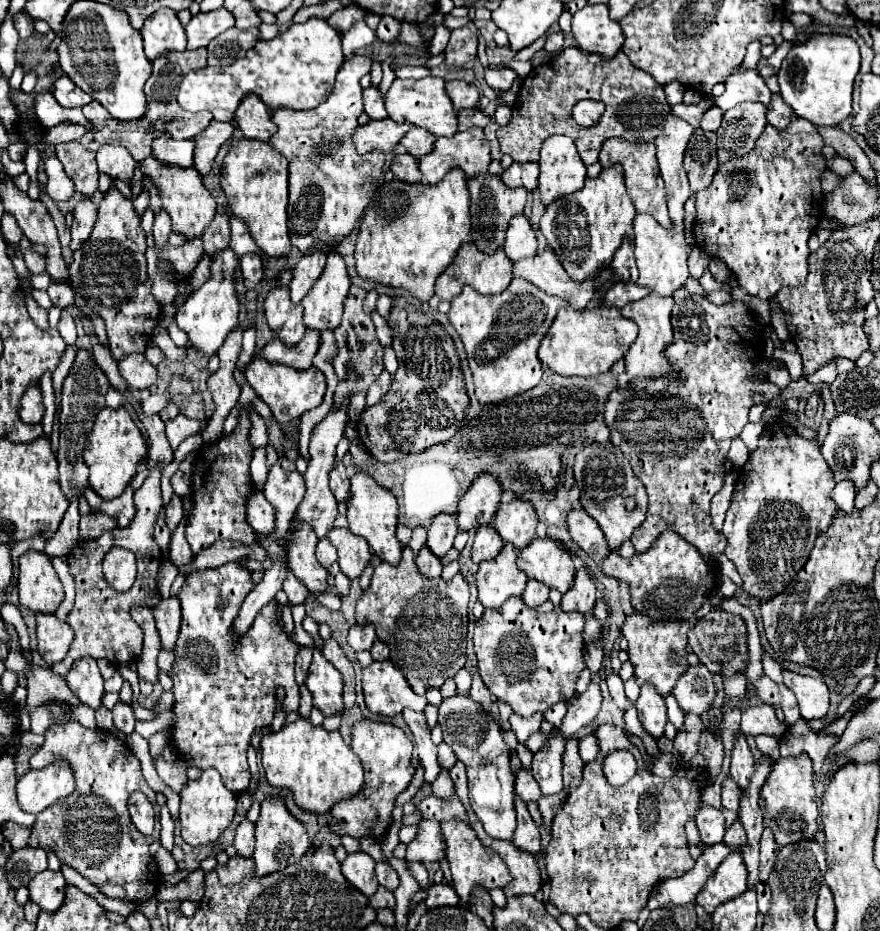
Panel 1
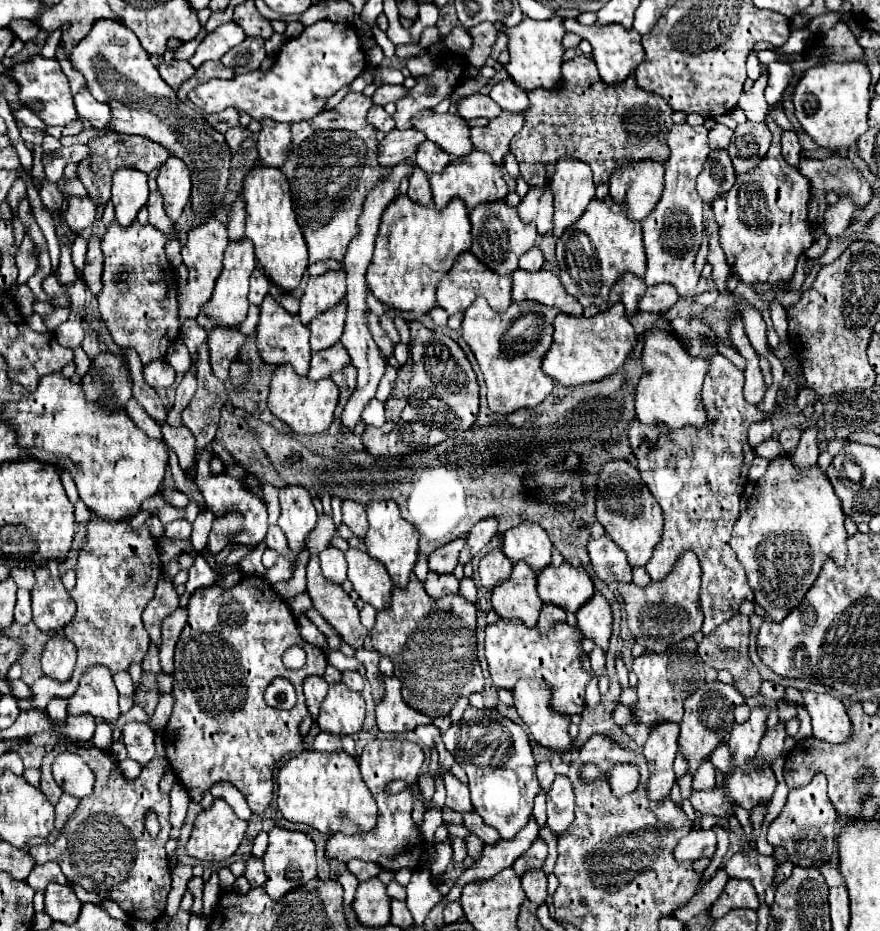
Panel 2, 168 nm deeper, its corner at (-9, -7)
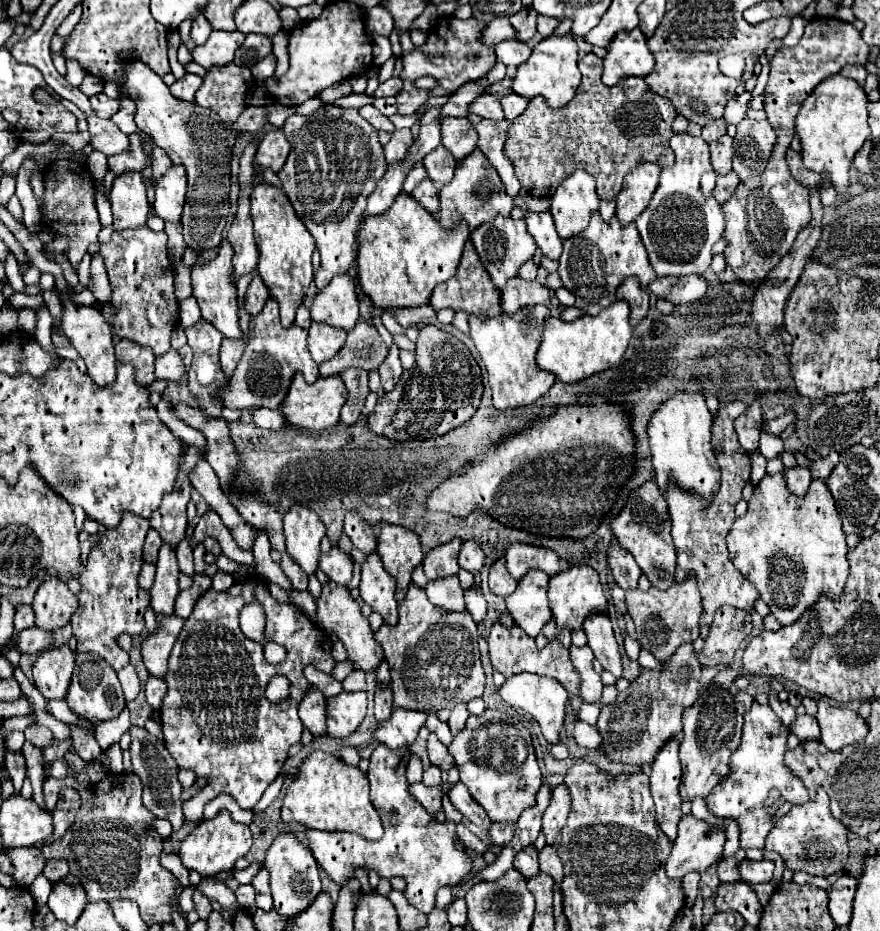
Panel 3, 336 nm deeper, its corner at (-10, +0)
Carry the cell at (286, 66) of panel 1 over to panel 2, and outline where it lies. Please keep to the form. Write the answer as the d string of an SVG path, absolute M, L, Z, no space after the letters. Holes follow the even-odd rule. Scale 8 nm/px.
M319 20L307 26L297 38L287 40L271 68L239 74L231 80L207 80L193 88L187 98L205 114L235 108L237 112L249 114L253 120L271 118L275 122L299 122L321 114L327 100L345 84L351 84L365 68L365 52L359 46L353 26Z

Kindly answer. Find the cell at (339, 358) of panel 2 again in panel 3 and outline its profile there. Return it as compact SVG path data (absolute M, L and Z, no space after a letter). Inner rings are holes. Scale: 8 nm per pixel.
M360 319L356 327L348 333L346 345L340 349L340 353L336 353L332 361L326 361L324 365L320 365L320 377L338 375L348 367L372 371L380 367L386 355L388 355L388 347L378 335L376 327Z

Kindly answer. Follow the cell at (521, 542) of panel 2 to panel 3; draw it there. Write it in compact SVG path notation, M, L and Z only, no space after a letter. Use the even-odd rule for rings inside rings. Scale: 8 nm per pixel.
M514 543L506 549L504 557L506 557L506 569L510 571L510 575L516 581L520 581L524 577L524 573L528 573L530 569L540 569L550 577L560 573L558 555L550 549L544 549L544 547Z

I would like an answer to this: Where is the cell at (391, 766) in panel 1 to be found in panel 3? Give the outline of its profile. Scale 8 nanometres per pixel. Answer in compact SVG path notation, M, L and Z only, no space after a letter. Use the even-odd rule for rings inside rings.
M378 745L370 757L370 799L374 809L380 813L384 823L384 837L380 841L368 841L356 833L326 833L326 831L306 831L308 847L316 857L318 865L328 873L328 877L346 885L356 869L376 871L380 877L402 877L406 881L404 895L410 905L422 913L434 909L436 891L444 885L456 887L472 871L472 859L466 855L464 847L458 843L456 825L444 821L442 825L432 819L424 807L414 801L408 793L406 781L408 757L400 751L392 751L386 745Z

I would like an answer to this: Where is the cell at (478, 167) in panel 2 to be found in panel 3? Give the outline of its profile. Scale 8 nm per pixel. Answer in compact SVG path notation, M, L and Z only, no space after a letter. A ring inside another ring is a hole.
M476 149L474 153L470 153L468 157L464 157L458 165L456 165L456 173L454 179L442 187L440 191L440 213L438 213L438 221L442 225L442 229L452 231L452 227L458 221L466 221L470 231L480 227L482 223L494 221L498 215L508 217L510 211L514 209L514 201L506 195L504 185L496 173L496 169L490 165L490 161L480 153L480 149Z

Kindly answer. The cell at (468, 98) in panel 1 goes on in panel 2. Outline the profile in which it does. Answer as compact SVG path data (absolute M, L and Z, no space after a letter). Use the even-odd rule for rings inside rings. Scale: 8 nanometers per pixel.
M479 92L465 96L459 102L459 116L465 118L465 120L473 120L473 118L479 118L479 116L485 116L485 118L491 120L499 112L501 112L501 108L489 96L479 94Z

